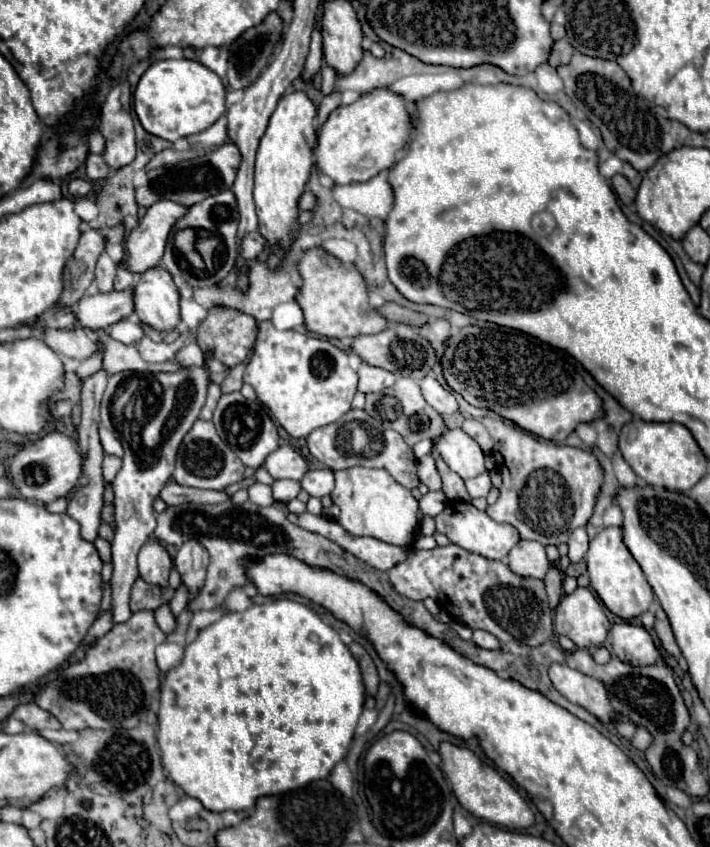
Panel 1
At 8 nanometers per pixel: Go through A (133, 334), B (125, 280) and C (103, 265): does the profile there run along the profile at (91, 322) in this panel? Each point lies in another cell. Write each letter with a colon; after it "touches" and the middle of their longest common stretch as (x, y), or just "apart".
A: touches (118, 321)
B: touches (121, 290)
C: touches (105, 292)

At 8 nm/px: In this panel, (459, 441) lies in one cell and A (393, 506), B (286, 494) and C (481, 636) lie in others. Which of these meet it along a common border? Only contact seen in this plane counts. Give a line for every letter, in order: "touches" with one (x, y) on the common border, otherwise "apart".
A: apart
B: apart
C: apart

